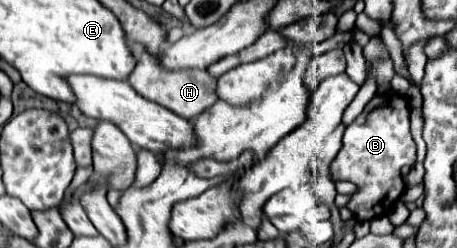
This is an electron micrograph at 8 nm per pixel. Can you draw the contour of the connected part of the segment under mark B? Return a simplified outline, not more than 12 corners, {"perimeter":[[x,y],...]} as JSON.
{"perimeter":[[374,95],[346,127],[332,179],[368,221],[404,193],[416,159],[408,99]]}

